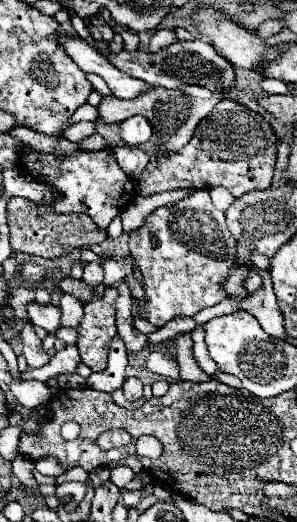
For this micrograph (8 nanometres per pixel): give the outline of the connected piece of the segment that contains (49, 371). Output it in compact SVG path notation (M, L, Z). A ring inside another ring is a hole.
M69 345L63 351L57 351L57 355L47 365L43 365L39 369L29 367L25 371L25 379L37 379L37 381L45 383L59 373L75 373L77 363L79 363L79 351L75 345Z

